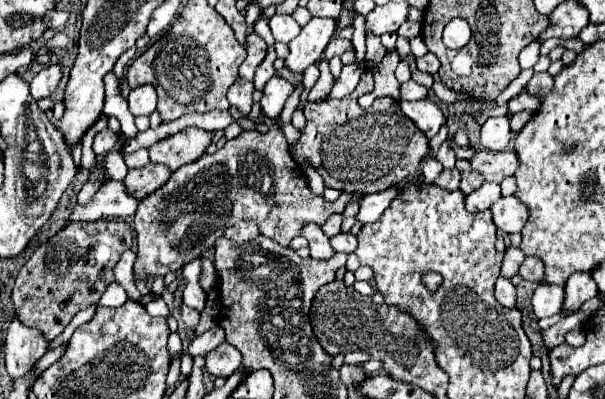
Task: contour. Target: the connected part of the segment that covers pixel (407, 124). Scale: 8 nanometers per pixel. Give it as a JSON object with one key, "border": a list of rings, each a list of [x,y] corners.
{"border":[[[364,70],[356,90],[340,100],[326,98],[304,106],[306,128],[300,140],[290,144],[290,154],[298,164],[310,164],[324,178],[326,188],[340,192],[374,194],[398,186],[416,176],[420,162],[428,154],[428,138],[400,112],[392,98],[376,98],[370,108],[358,106],[358,98],[374,90],[372,70]]]}

